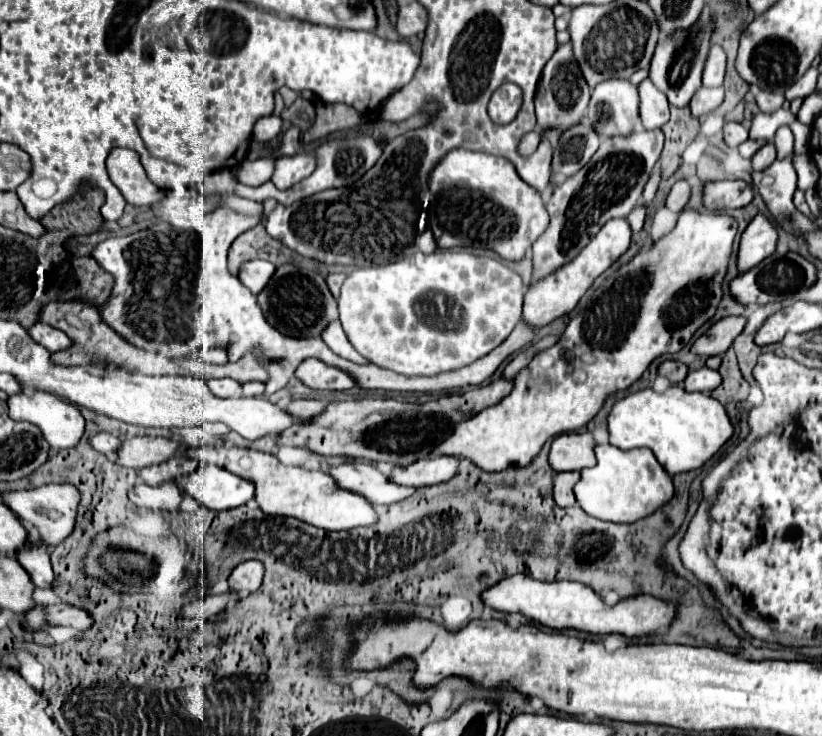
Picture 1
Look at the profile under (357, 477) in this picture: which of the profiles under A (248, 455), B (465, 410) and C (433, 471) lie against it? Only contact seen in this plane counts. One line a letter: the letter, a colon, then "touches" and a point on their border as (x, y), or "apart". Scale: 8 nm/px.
A: touches (350, 490)
B: touches (367, 461)
C: touches (399, 483)

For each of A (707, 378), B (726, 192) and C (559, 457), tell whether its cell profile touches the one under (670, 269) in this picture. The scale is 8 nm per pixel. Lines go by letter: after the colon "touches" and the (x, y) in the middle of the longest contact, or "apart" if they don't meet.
A: apart
B: touches (713, 210)
C: touches (565, 433)

